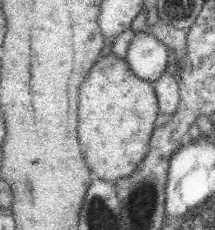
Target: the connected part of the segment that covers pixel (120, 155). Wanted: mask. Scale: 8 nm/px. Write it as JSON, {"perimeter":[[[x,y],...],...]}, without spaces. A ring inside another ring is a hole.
{"perimeter":[[[110,53],[97,63],[87,84],[83,84],[83,112],[79,124],[82,148],[96,178],[115,182],[134,174],[150,152],[160,110],[154,83],[135,75],[126,59]]]}

